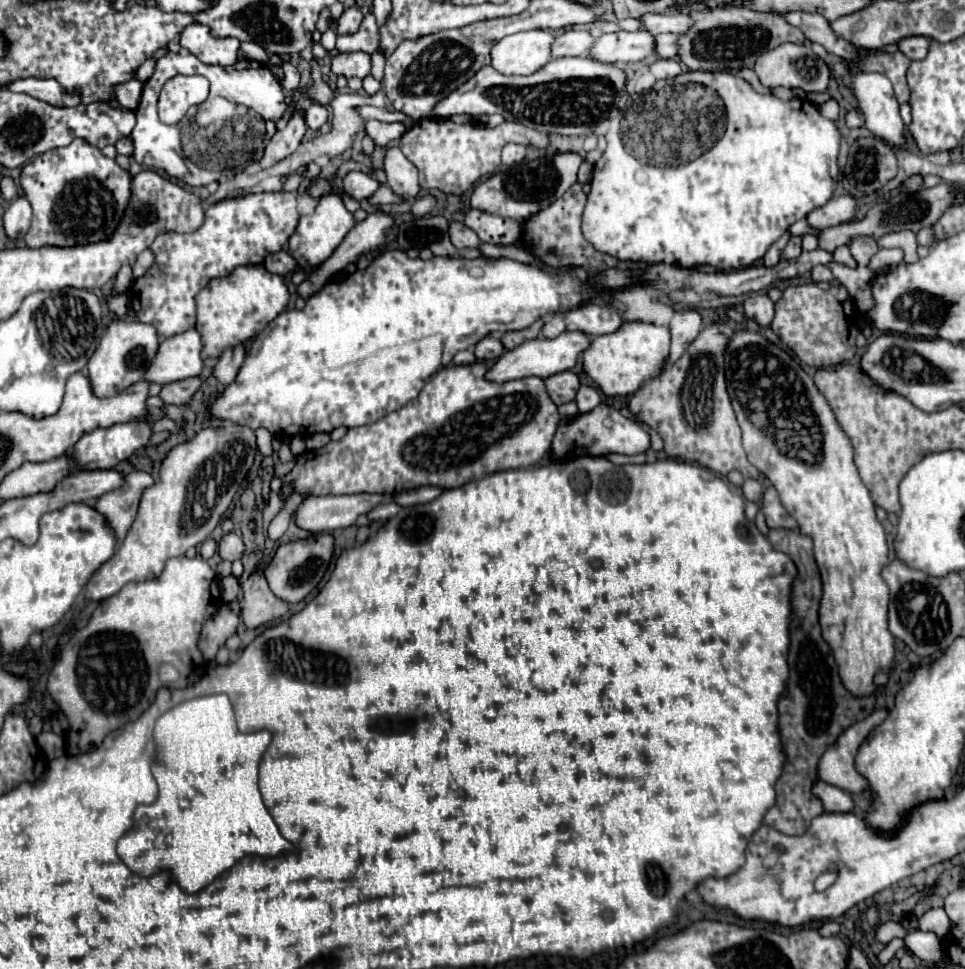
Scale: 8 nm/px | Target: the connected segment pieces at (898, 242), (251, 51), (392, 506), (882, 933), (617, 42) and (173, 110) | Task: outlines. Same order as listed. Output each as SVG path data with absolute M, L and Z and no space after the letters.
M900 230L900 232L890 232L886 236L886 246L890 242L890 248L902 248L904 250L904 260L906 262L916 262L918 254L916 254L916 234L908 232L908 230Z
M241 42L240 48L249 60L266 64L269 59L269 55L266 51L262 48L262 46L256 44L256 42Z
M396 502L380 504L380 506L376 506L376 508L368 514L368 518L370 518L370 520L390 520L392 516L396 516L398 510L400 510L400 504L396 504Z
M884 922L876 928L876 940L888 944L892 938L904 938L906 930L898 922Z
M646 30L638 32L612 32L604 34L596 40L596 44L590 50L590 56L606 62L606 64L618 64L624 66L628 62L638 62L656 52L654 36Z
M177 75L168 80L160 98L158 114L164 124L176 124L184 118L190 106L198 106L208 98L208 80L204 76Z

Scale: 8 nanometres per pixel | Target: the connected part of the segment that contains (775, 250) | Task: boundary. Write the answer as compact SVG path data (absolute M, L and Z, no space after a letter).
M784 238L776 240L776 242L770 246L768 256L764 256L764 266L774 266L774 264L778 264L778 262L780 262L780 256L782 256L782 250L784 250L784 246L786 246Z

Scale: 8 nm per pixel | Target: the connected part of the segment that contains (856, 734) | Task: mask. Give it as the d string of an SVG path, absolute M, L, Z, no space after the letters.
M876 710L862 722L852 724L838 740L832 744L824 756L820 758L818 776L822 782L828 782L846 792L864 792L868 788L868 780L856 770L854 756L866 736L884 722L888 716L886 710Z

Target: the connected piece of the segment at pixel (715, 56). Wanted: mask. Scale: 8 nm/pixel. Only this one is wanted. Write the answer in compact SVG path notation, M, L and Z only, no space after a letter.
M716 8L704 12L690 12L694 26L682 34L680 60L690 70L730 70L736 74L740 68L752 68L754 60L784 42L804 44L800 28L788 24L778 14L762 14L748 8Z

